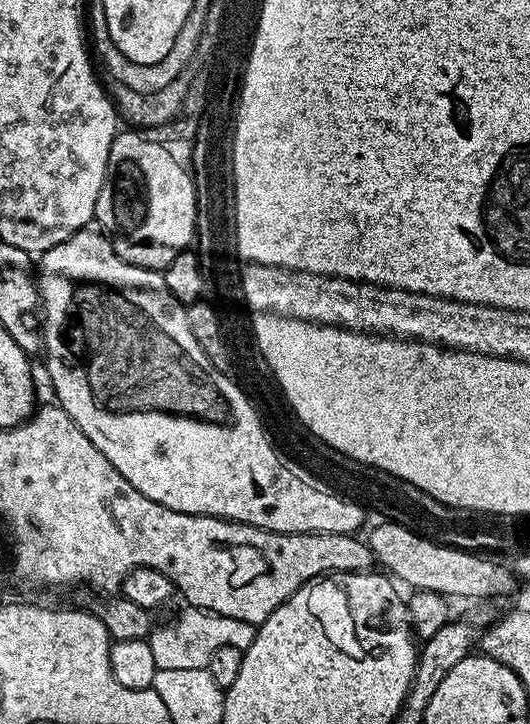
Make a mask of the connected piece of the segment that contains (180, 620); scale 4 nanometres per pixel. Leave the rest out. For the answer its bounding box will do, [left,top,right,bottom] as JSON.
[147,606,256,670]

